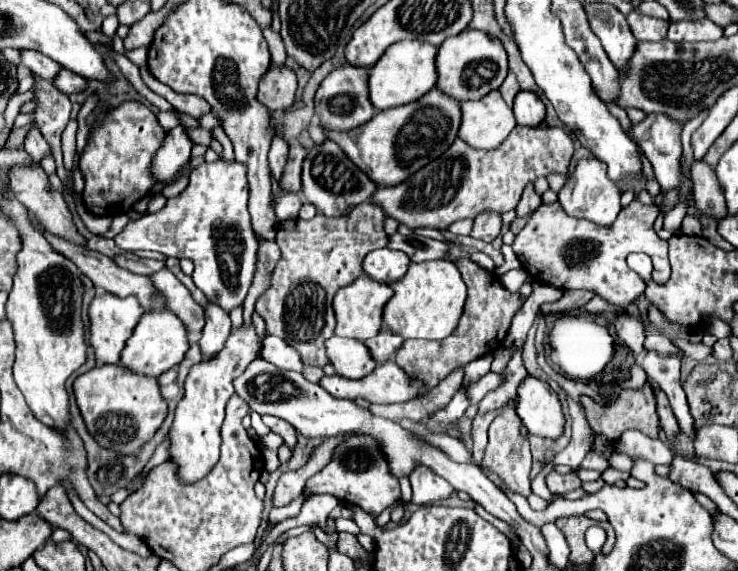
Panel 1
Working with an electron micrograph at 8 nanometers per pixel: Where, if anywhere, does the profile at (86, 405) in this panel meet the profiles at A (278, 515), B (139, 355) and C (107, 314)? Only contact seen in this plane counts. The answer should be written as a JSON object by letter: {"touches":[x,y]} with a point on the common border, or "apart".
{"A":"apart","B":{"touches":[135,373]},"C":{"touches":[107,364]}}

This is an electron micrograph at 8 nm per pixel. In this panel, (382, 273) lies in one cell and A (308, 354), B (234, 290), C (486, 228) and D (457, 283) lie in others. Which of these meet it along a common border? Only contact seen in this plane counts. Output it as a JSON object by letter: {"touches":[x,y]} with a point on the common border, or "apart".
{"A":{"touches":[367,253]},"B":"apart","C":"apart","D":{"touches":[403,276]}}

